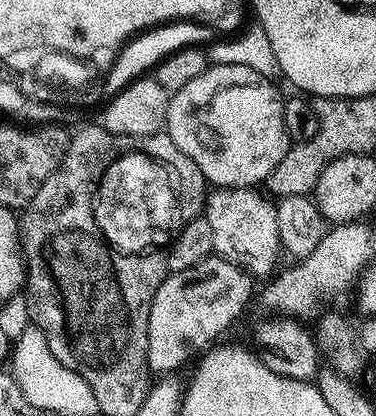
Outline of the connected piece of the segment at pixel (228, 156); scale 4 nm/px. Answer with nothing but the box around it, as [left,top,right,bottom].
[169,64,285,187]

